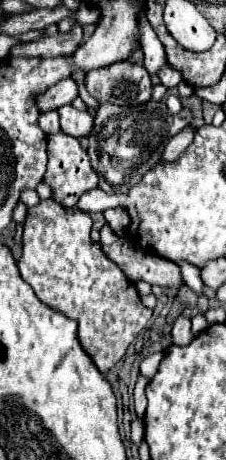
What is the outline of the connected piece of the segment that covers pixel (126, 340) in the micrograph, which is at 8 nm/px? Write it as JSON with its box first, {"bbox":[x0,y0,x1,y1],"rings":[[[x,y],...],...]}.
{"bbox":[19,198,153,374],"rings":[[[53,198],[41,200],[35,208],[27,210],[27,220],[23,224],[23,256],[19,260],[19,270],[21,278],[35,290],[39,300],[79,322],[79,342],[85,352],[91,354],[95,366],[103,374],[125,356],[125,350],[147,326],[153,314],[151,308],[141,304],[135,284],[129,282],[127,276],[123,276],[123,270],[119,270],[119,266],[107,258],[101,242],[91,240],[91,216],[81,210],[67,210]]]}

